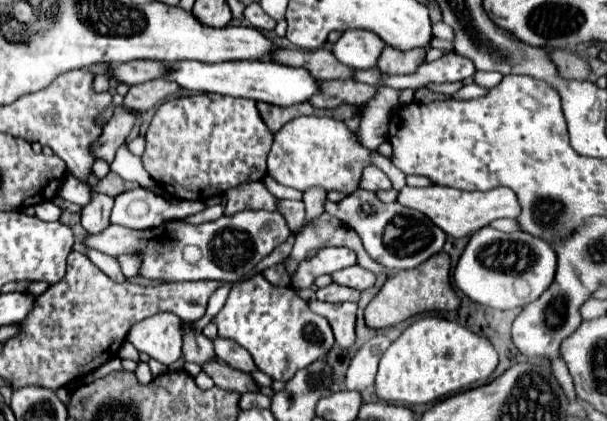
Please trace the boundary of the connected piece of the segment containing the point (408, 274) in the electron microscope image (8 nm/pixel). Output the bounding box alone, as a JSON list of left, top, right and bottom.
[365,251,461,329]

